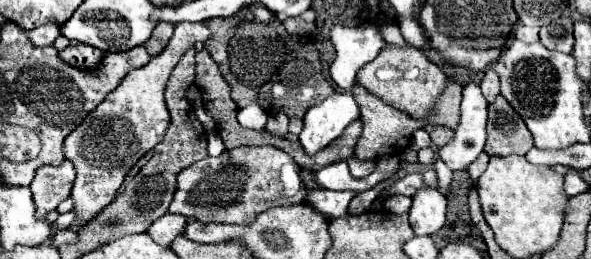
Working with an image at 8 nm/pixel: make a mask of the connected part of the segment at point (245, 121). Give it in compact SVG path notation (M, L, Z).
M248 104L246 108L242 108L242 110L238 112L238 122L240 122L242 126L246 126L246 128L262 130L262 128L266 126L266 120L268 120L266 112L264 112L260 106L256 106L256 104Z

